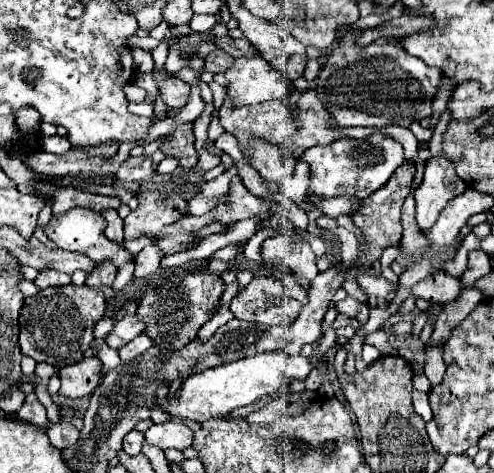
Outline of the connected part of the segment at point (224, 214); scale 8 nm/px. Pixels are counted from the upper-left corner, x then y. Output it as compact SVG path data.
M235 175L231 179L229 185L229 199L227 203L219 203L217 207L213 207L213 223L221 223L221 225L229 225L241 219L249 219L249 217L257 217L261 213L269 213L271 215L271 207L263 205L259 197L251 195L249 189L243 185L241 177Z

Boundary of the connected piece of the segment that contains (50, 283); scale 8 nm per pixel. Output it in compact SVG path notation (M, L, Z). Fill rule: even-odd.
M45 269L45 271L41 271L41 275L33 283L39 289L45 289L45 287L63 287L63 285L69 285L71 283L71 277L67 273Z

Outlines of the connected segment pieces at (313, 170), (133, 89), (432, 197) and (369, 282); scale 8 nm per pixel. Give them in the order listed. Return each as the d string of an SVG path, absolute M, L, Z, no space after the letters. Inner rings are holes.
M373 133L361 141L355 139L335 139L323 147L305 149L299 157L309 165L309 189L307 197L337 197L349 195L357 199L369 197L373 191L381 189L393 171L403 163L403 147L393 137L385 133Z
M127 83L125 95L127 95L127 99L129 99L131 103L142 103L145 100L147 93L141 87L137 87L137 85L133 85L133 83Z
M445 155L427 161L423 183L415 189L416 221L423 235L433 227L447 201L465 189L467 185L455 173L455 163Z
M361 275L359 277L359 285L361 285L361 289L365 291L367 297L375 295L379 299L385 299L391 291L397 291L399 289L397 283L387 281L383 275Z

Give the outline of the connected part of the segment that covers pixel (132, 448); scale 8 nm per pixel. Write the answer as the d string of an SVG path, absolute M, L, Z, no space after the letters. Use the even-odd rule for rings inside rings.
M129 431L127 435L125 435L125 439L123 439L123 451L127 453L127 455L139 455L141 453L141 443L143 443L143 439L145 439L145 435L141 433L141 431Z

